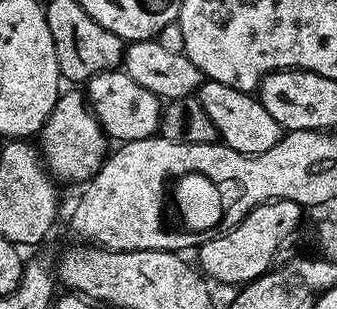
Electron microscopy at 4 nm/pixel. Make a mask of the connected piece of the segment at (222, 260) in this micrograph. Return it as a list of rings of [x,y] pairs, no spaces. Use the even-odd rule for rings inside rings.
[[[275,198],[272,202],[262,202],[259,206],[254,206],[234,229],[200,245],[197,252],[201,262],[200,269],[212,280],[238,286],[253,281],[272,269],[275,253],[282,248],[283,241],[298,228],[303,214],[304,207],[284,198]]]

